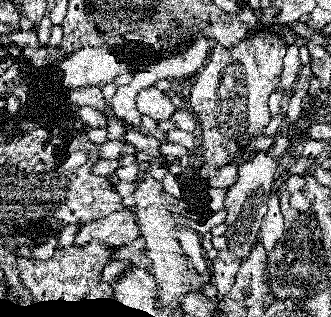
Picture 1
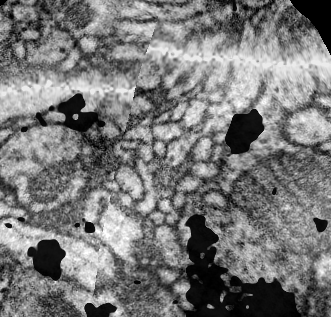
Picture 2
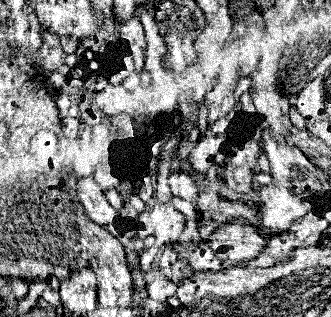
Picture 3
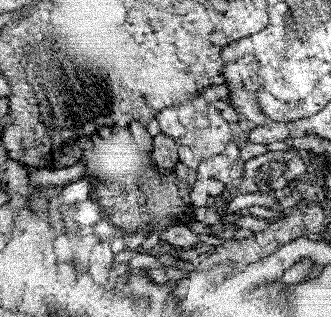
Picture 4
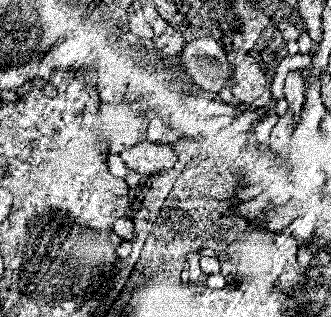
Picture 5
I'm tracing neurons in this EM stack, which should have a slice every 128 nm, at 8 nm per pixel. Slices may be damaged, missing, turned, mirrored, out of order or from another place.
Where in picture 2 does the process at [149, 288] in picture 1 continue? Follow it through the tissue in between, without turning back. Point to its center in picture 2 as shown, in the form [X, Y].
[291, 199]

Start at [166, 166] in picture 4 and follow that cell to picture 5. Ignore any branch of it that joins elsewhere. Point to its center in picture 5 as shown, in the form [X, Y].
[145, 159]

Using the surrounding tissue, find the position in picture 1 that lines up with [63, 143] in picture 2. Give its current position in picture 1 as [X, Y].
[251, 105]

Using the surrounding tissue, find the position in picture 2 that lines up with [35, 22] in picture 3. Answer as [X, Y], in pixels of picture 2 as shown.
[130, 306]

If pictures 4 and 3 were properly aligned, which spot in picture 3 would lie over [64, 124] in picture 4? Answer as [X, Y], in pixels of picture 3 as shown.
[71, 232]

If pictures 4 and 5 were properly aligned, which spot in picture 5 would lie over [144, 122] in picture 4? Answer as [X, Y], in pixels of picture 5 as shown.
[117, 186]

